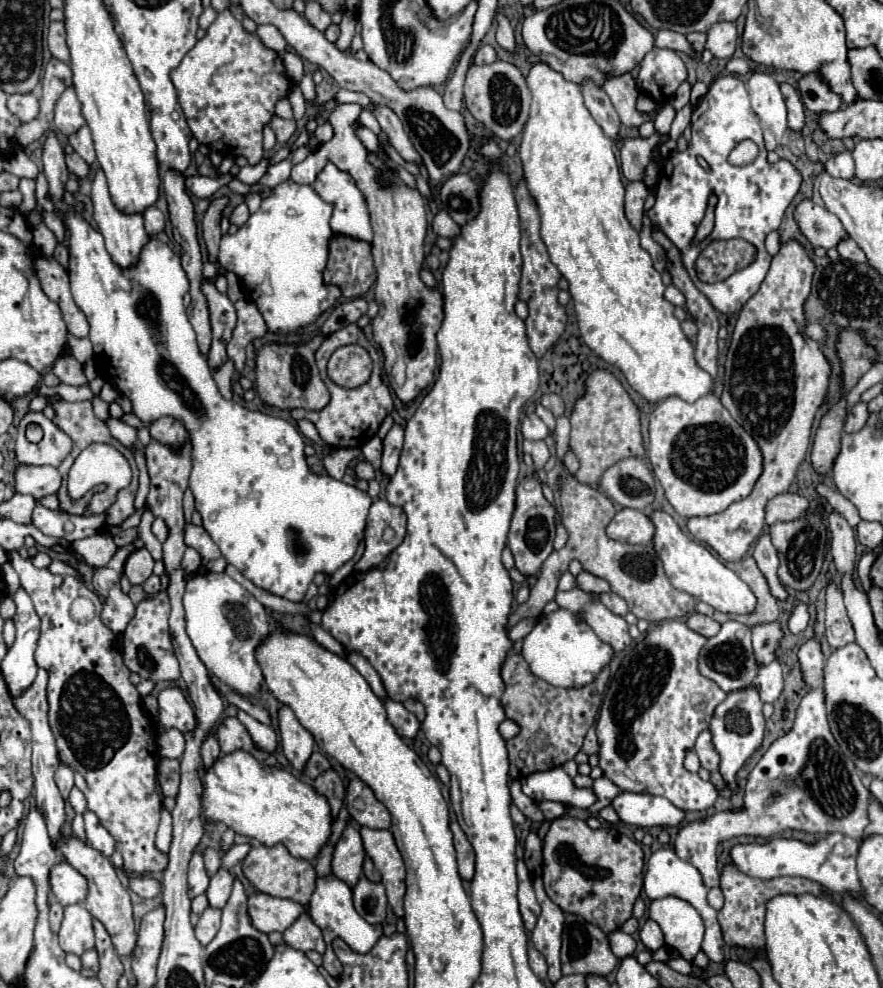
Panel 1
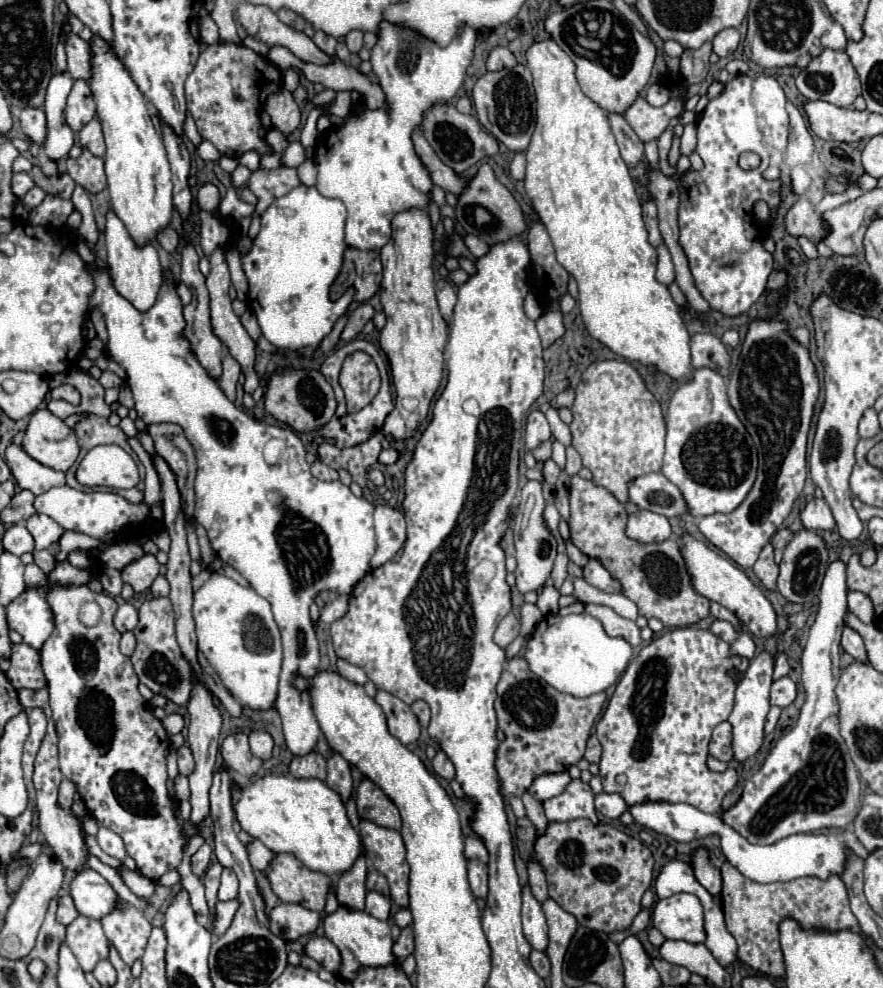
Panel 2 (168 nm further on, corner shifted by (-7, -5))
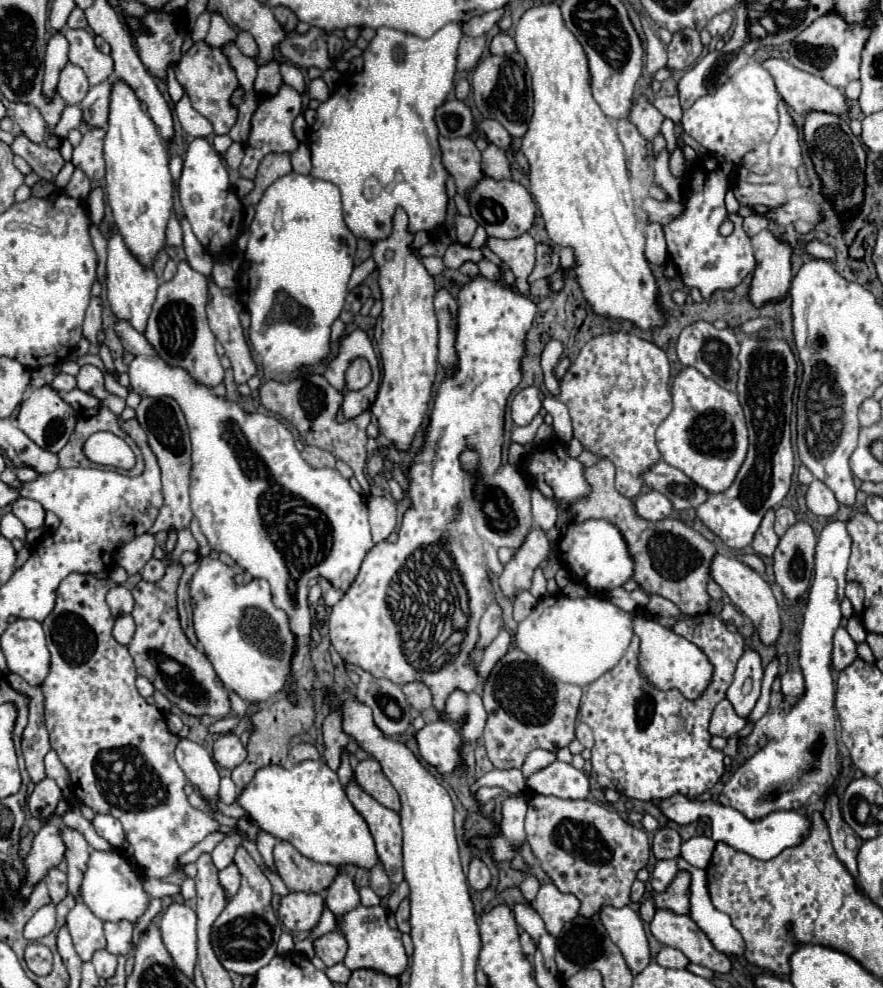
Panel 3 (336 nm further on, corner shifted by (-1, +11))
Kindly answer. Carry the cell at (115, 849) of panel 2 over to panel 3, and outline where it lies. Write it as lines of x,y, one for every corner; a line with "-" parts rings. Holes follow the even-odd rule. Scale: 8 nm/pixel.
95,814
93,818
93,826
97,830
99,836
103,836
113,848
119,848
125,840
125,834
123,834
123,828
121,828
121,822
109,814

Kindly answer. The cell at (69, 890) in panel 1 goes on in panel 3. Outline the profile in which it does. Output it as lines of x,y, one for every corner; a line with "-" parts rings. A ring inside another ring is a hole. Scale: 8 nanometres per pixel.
93,850
89,864
87,864
87,870
83,874
81,898
89,906
89,910
101,920
137,922
149,906
149,896
145,894
141,880
143,880
141,874
137,876
133,870
133,864
125,856
121,856
117,850
113,850
113,852

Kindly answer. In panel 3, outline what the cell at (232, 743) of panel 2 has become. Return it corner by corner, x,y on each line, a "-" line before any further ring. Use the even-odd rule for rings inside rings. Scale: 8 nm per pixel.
225,732
213,744
213,758
219,766
233,770
247,758
247,750
235,732

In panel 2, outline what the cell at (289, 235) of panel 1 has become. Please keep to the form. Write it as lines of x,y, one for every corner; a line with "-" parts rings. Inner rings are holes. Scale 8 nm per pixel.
297,186
289,194
277,198
261,216
261,230
253,240
249,254
241,258
243,270
249,280
249,294
247,306
257,316
263,336
281,352
297,354
309,358
317,352
321,340
333,330
335,322
347,312
353,292
341,296
339,300
329,298
329,288
341,272
343,252
347,250
345,244
345,220
347,210
341,200
325,198
317,192
317,188

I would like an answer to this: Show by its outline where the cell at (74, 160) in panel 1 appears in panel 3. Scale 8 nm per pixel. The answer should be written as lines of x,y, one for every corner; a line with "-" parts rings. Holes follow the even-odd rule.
93,128
83,134
83,140
77,148
73,148
73,166
83,170
89,180
101,180
105,176
103,162
103,138
105,130

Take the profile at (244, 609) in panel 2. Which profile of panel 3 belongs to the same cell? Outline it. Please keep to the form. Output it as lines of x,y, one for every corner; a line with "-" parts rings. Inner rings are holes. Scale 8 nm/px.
201,558
197,572
191,580
191,606
193,606
193,628
207,654
209,662
213,664
217,676
223,684
237,692
247,702
263,702
275,696
287,684
287,672
291,666
291,654
295,646
295,636
287,626
287,616
283,610
275,608
271,602
269,584
251,580
249,584
237,584
235,574
239,574
239,566
227,566
221,560

